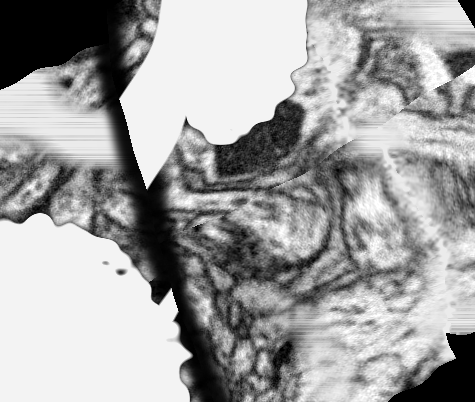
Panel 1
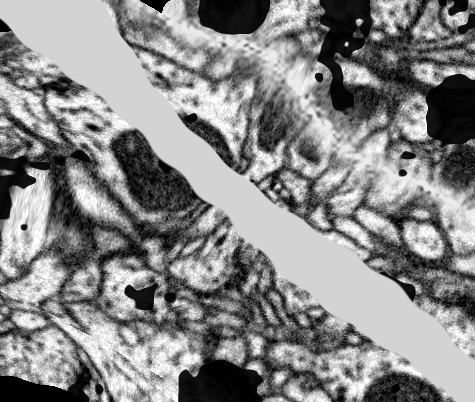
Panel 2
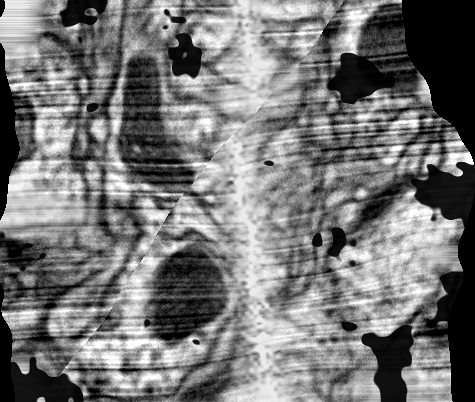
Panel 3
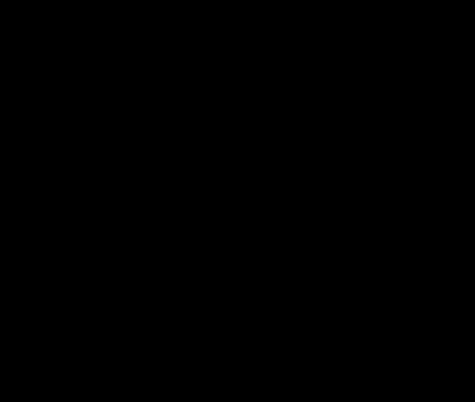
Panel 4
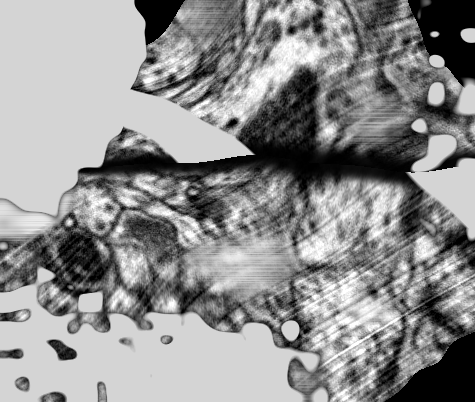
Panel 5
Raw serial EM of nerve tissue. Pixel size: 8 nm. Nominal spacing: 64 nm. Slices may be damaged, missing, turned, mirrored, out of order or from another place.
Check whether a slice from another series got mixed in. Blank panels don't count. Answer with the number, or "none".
none

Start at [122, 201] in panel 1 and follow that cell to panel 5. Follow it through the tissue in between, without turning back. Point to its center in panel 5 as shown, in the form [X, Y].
[128, 197]

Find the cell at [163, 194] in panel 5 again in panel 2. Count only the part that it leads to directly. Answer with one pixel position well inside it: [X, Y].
[310, 154]

